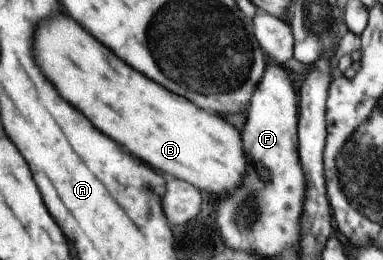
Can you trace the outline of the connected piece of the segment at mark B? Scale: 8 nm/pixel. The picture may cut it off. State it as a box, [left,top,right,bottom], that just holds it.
[35,16,247,196]

